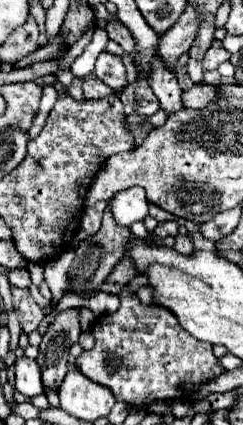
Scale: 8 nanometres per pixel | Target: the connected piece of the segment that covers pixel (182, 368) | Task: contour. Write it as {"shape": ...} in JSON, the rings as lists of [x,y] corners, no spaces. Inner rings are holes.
{"shape":[[[128,285],[122,289],[120,307],[112,315],[100,315],[94,321],[92,335],[96,337],[96,345],[90,351],[84,351],[76,365],[78,369],[92,381],[106,385],[118,401],[124,401],[132,407],[148,407],[152,401],[172,401],[172,399],[190,399],[194,391],[216,377],[220,377],[226,369],[222,369],[220,361],[212,353],[210,343],[202,343],[194,339],[188,331],[182,329],[172,311],[162,305],[144,305]]]}

